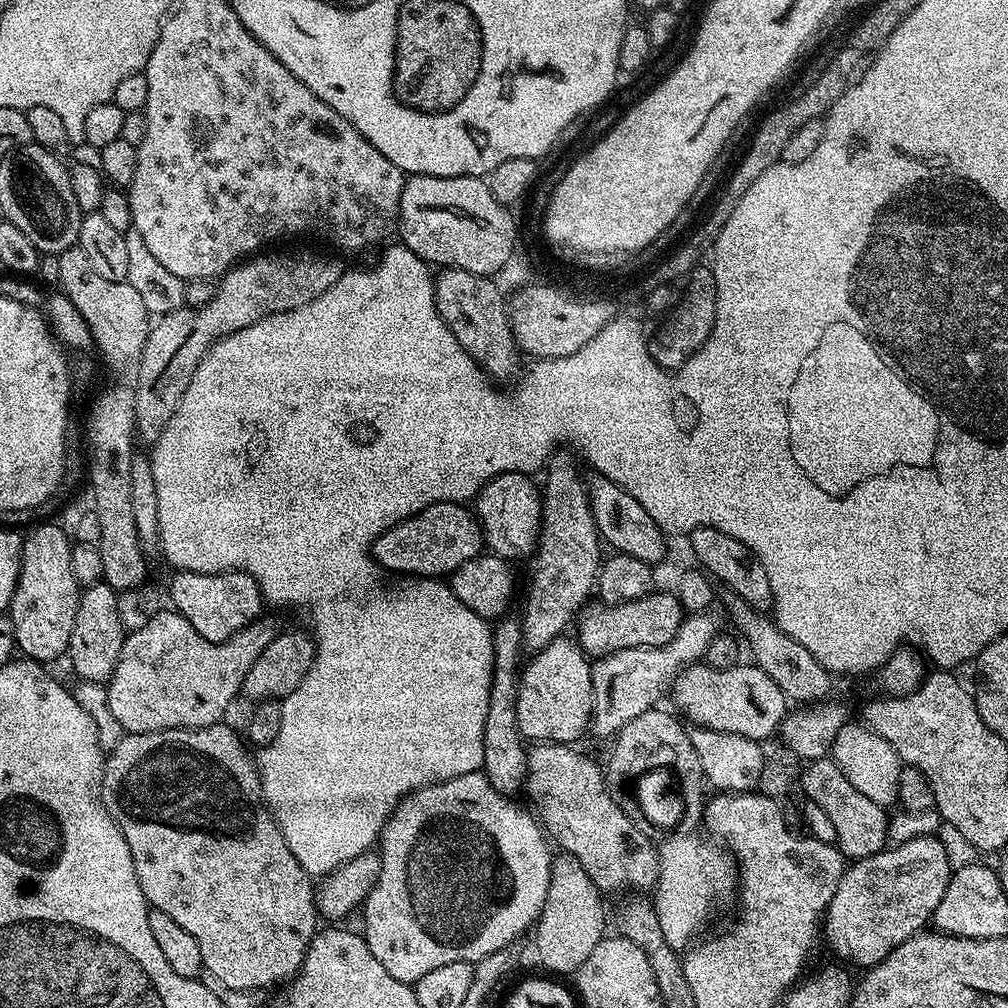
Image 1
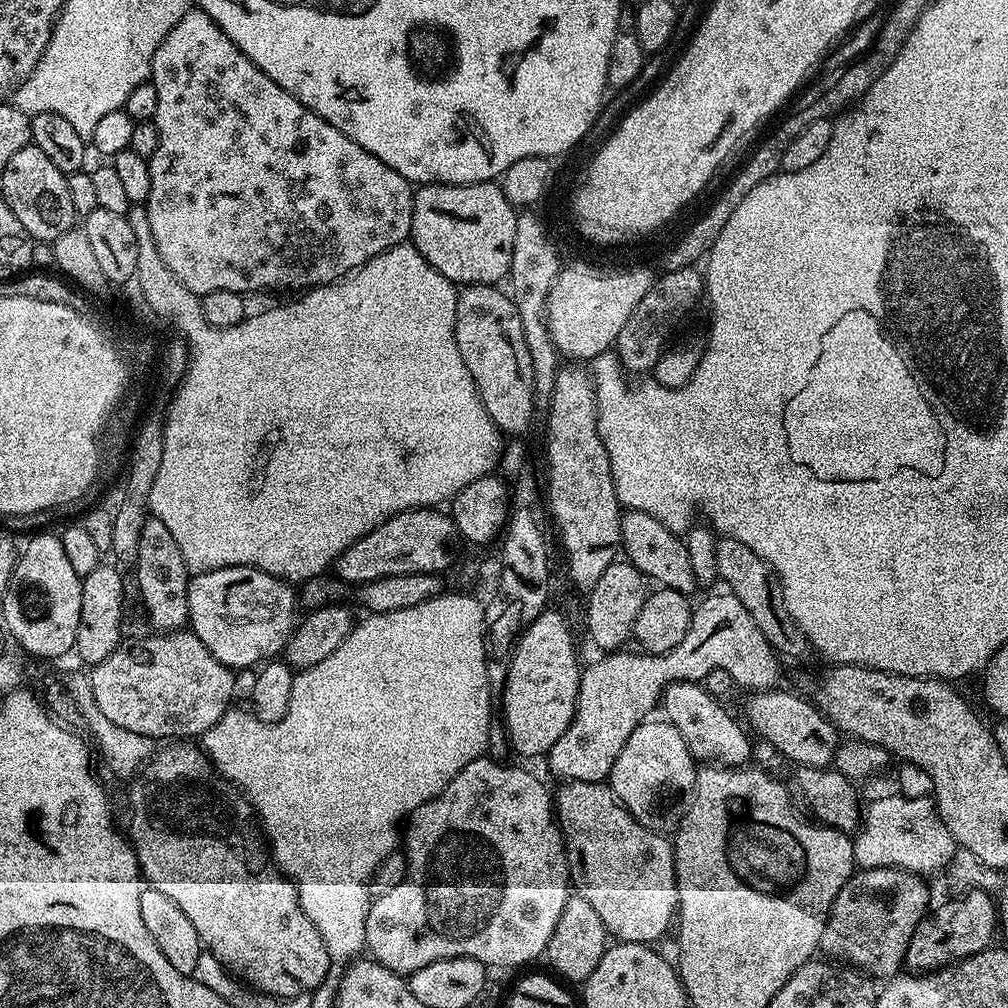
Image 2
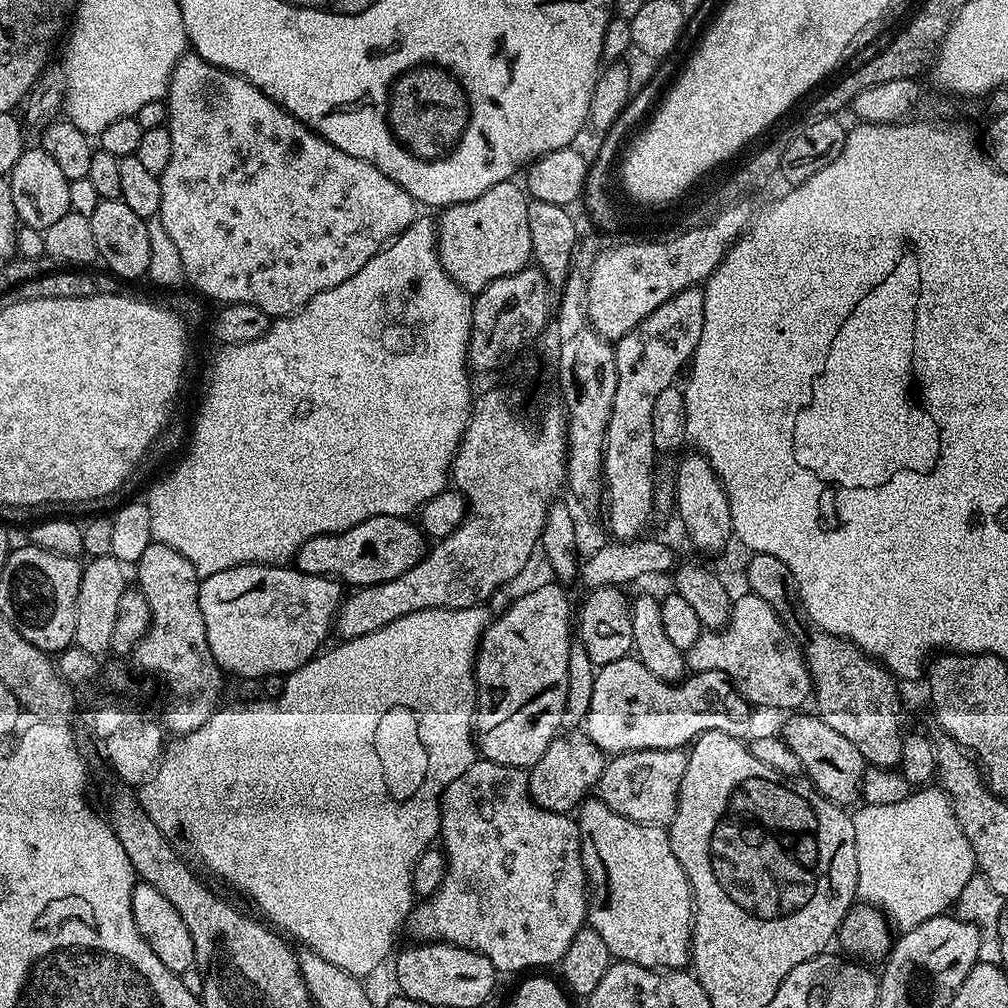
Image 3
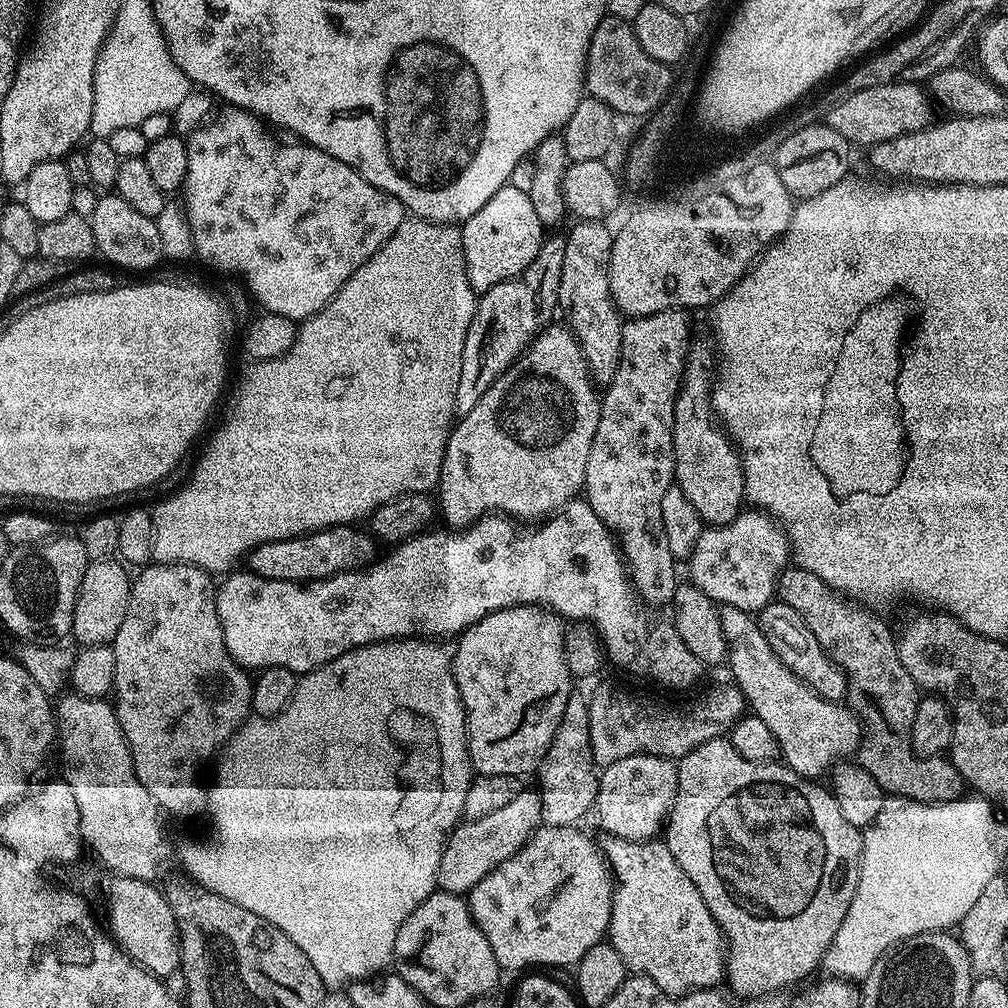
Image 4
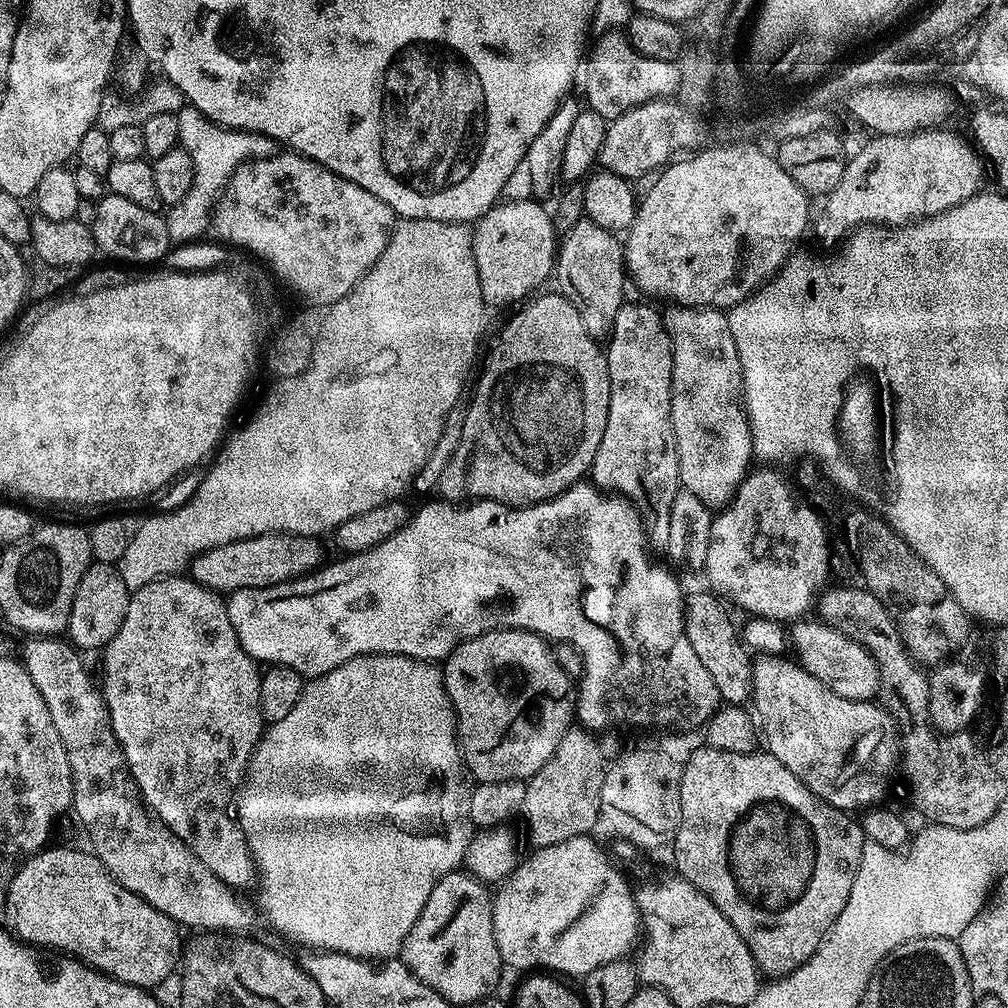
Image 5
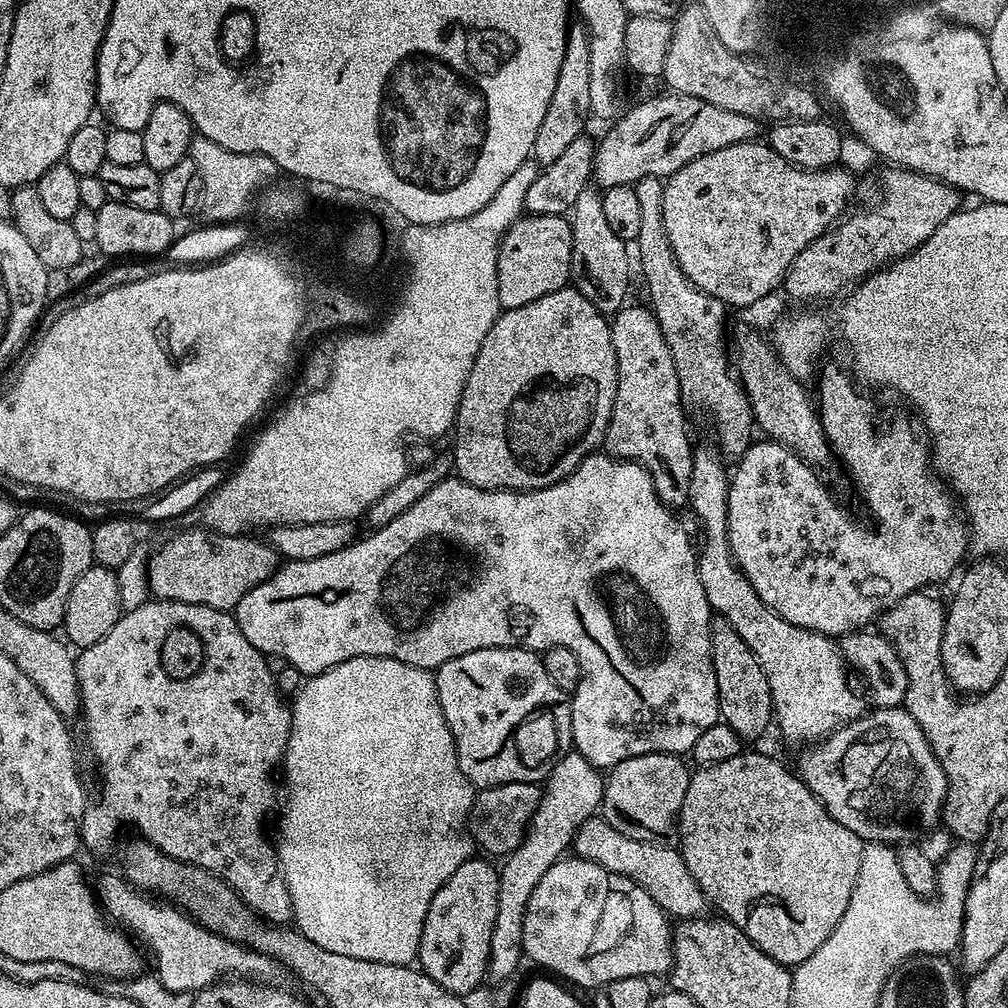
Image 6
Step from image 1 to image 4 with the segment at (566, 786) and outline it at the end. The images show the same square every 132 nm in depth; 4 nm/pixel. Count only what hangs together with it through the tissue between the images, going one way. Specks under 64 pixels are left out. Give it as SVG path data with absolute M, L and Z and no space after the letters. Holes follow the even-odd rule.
M607 834L601 835L601 837L598 840L600 850L604 853L604 858L608 862L608 867L616 883L612 889L612 909L610 910L610 922L608 923L606 936L614 946L614 950L618 950L618 954L623 958L625 965L633 973L648 976L663 992L668 993L670 996L678 997L686 992L715 989L719 985L716 983L719 980L721 983L726 976L726 941L724 934L714 922L706 902L702 902L702 894L698 894L694 882L690 882L690 878L686 878L682 866L678 866L678 862L674 862L674 854L670 854L667 843L660 841L659 844L659 839L656 838L650 840L627 840L626 838L618 838L617 836L609 836Z

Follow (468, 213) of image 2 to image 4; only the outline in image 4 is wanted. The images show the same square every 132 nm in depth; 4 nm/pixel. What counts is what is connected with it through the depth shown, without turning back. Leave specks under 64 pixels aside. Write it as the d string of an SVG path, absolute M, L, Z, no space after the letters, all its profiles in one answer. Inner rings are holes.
M509 182L504 185L478 214L463 221L462 246L464 247L464 269L468 281L477 294L490 290L503 280L514 279L534 261L544 244L546 229L530 202L527 191L516 188Z

